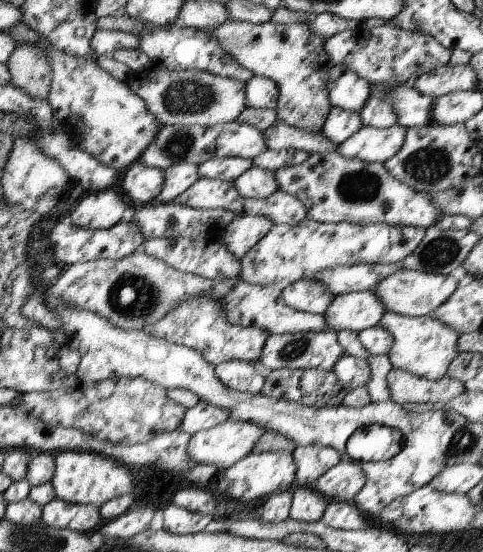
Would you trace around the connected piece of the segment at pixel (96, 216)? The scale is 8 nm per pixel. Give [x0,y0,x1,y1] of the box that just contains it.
[67,188,124,230]

